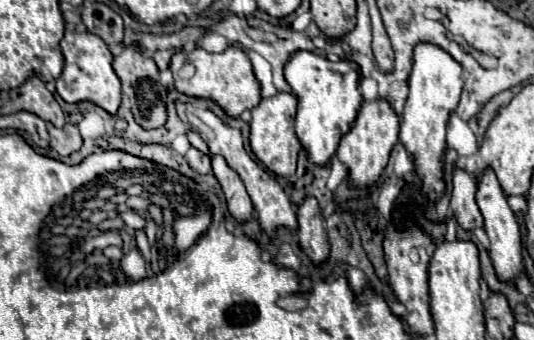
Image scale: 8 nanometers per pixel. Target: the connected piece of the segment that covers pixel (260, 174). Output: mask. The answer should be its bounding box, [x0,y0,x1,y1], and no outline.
[201,111,297,237]

